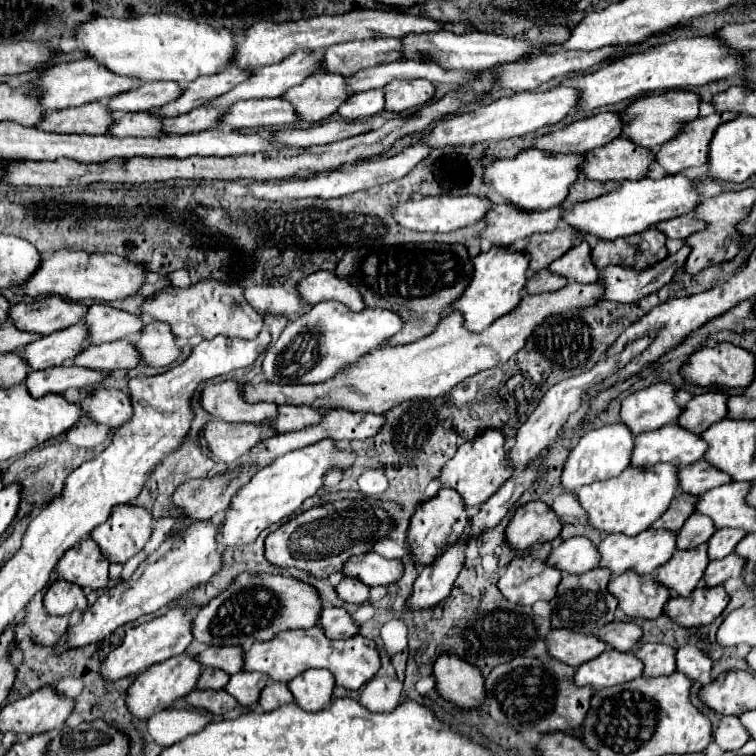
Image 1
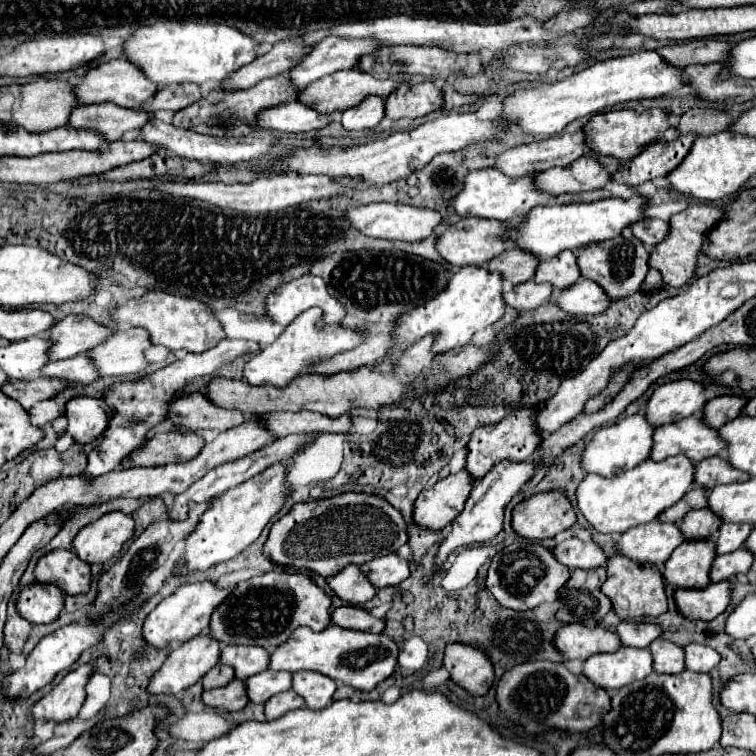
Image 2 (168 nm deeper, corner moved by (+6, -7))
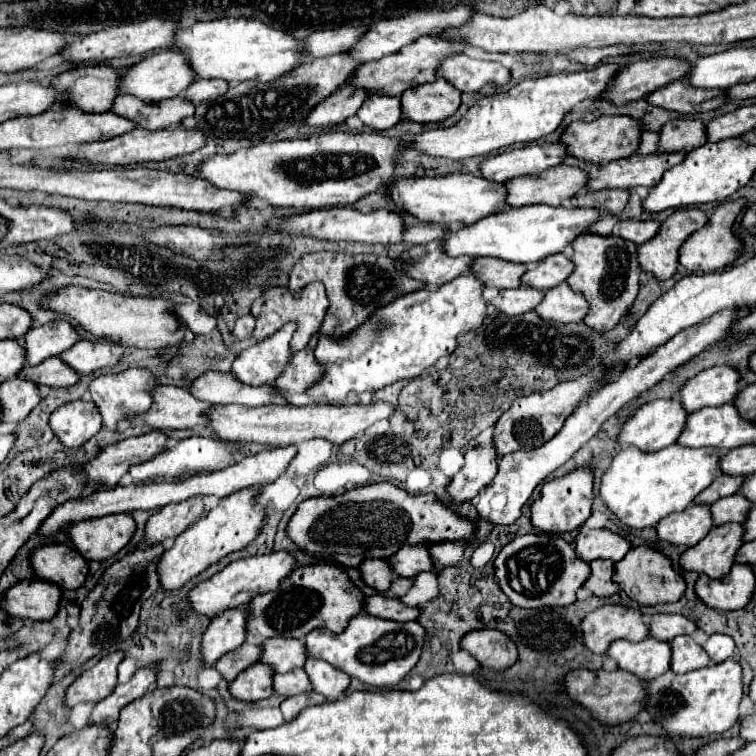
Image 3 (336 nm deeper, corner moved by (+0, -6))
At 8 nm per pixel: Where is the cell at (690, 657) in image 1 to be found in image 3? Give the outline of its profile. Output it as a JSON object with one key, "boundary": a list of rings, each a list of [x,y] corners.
{"boundary":[[[712,634],[704,644],[704,650],[708,652],[710,660],[716,664],[726,658],[732,658],[736,652],[736,644],[728,634]]]}

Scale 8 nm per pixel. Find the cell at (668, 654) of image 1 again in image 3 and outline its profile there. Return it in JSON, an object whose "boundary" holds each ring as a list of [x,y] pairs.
{"boundary":[[[676,636],[672,640],[672,672],[684,674],[710,664],[708,654],[690,636]]]}

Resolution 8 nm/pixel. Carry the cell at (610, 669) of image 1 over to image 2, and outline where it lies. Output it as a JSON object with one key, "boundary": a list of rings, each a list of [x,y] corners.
{"boundary":[[[620,647],[616,653],[592,655],[584,661],[582,675],[596,687],[616,691],[628,683],[640,681],[652,673],[652,655],[648,649]]]}

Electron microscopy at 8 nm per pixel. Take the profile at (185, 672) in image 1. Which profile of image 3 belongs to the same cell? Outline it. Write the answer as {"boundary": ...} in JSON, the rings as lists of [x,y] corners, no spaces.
{"boundary":[[[246,606],[224,610],[216,618],[212,618],[202,640],[202,658],[206,664],[214,664],[220,656],[244,644],[246,620],[248,620]]]}

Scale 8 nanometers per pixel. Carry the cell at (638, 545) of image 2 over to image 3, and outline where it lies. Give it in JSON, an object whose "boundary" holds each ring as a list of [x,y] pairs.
{"boundary":[[[692,504],[688,510],[672,512],[656,530],[660,540],[676,546],[694,546],[712,530],[712,512],[708,504]]]}

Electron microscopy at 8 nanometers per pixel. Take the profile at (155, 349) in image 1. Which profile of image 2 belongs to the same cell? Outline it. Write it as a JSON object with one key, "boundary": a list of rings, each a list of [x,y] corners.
{"boundary":[[[126,327],[110,335],[106,343],[86,353],[100,375],[108,377],[128,377],[146,371],[148,363],[144,351],[152,347],[150,333],[140,327]]]}

